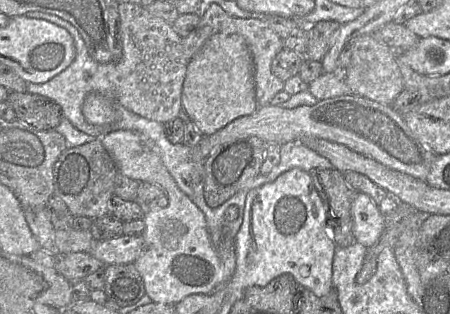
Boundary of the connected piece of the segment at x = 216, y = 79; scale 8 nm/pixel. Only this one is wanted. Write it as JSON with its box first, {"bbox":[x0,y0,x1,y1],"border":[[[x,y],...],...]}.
{"bbox":[181,34,257,136],"border":[[[239,34],[211,36],[188,63],[181,100],[184,113],[203,136],[257,110],[253,59],[244,37]]]}

